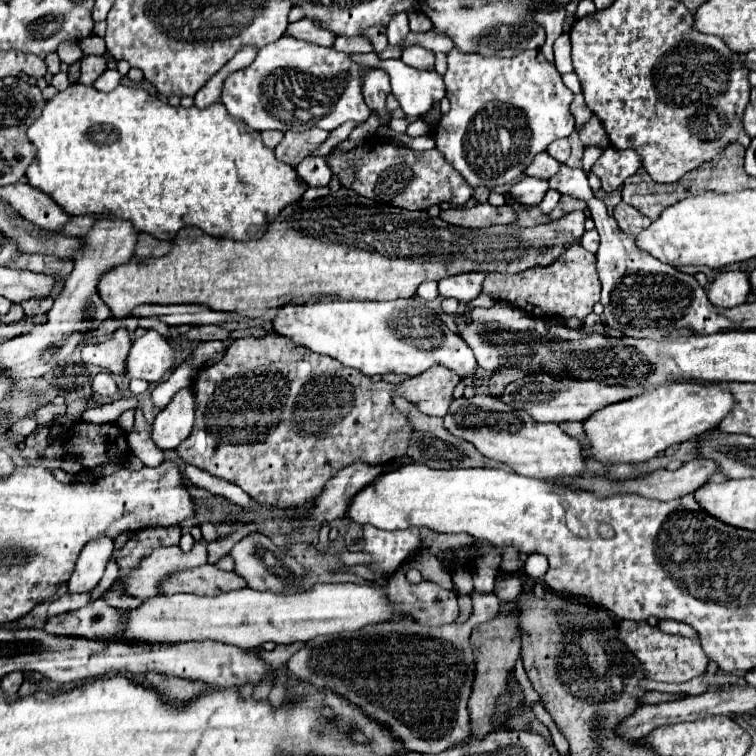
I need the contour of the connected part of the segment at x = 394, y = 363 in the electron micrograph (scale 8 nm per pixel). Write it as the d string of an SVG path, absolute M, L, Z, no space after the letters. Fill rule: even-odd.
M316 296L306 302L284 304L272 320L274 332L290 338L296 346L330 356L362 374L408 374L418 376L430 366L442 364L462 378L476 372L472 348L452 334L438 314L420 300L340 300L336 296Z

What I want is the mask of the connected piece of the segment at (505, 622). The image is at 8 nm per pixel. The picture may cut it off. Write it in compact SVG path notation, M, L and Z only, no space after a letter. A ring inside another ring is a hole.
M494 618L490 622L478 624L472 630L470 642L474 646L474 658L476 658L476 680L474 690L470 696L470 716L472 716L472 736L484 738L488 732L496 730L490 724L490 716L494 714L496 698L508 688L508 674L514 668L516 660L520 658L520 642L518 642L518 618Z

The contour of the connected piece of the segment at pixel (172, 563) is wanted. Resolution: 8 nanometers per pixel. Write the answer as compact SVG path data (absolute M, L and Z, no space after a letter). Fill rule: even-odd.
M196 542L196 546L186 554L178 546L170 548L158 548L148 558L142 560L140 568L132 570L124 590L132 594L134 598L146 600L152 596L162 594L158 586L162 584L162 578L174 574L176 570L186 570L206 564L206 542Z

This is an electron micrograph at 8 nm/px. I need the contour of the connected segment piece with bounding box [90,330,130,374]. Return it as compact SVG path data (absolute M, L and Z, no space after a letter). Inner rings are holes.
M118 330L112 334L112 338L104 344L100 344L100 354L96 358L90 358L92 364L106 366L112 374L124 374L126 372L126 354L128 354L130 338L126 330Z

